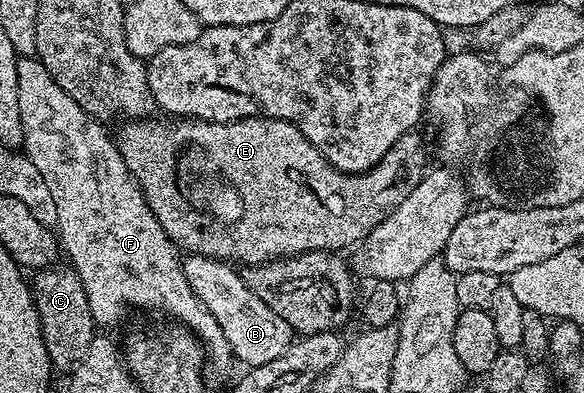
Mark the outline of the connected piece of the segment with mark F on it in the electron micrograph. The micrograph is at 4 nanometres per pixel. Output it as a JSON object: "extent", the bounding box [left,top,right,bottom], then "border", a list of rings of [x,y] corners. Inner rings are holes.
{"extent":[17,57,233,362],"border":[[[20,57],[17,64],[17,104],[19,119],[23,129],[23,145],[27,158],[41,172],[49,193],[57,207],[57,234],[62,253],[70,269],[81,280],[85,296],[89,300],[89,312],[93,312],[96,327],[115,326],[127,314],[127,306],[136,306],[139,310],[160,310],[168,314],[168,319],[182,324],[203,344],[208,359],[215,362],[232,361],[233,355],[221,332],[221,324],[213,320],[213,312],[197,300],[197,292],[189,288],[180,251],[169,240],[165,228],[153,216],[145,200],[143,190],[129,172],[125,160],[119,154],[119,147],[106,134],[104,123],[86,114],[82,108],[49,76],[49,72],[39,63],[38,57]]]}

